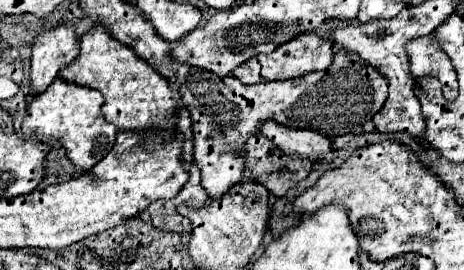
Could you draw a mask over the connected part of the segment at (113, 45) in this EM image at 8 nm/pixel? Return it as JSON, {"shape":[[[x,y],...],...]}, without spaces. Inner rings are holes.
{"shape":[[[96,24],[80,38],[80,56],[72,64],[64,66],[60,76],[68,82],[100,90],[104,96],[104,118],[120,130],[158,126],[164,136],[170,138],[176,122],[176,102],[180,100],[178,92],[172,90],[164,76],[148,66],[148,62],[140,60],[132,48],[122,46],[116,38],[112,38],[104,26]]]}

